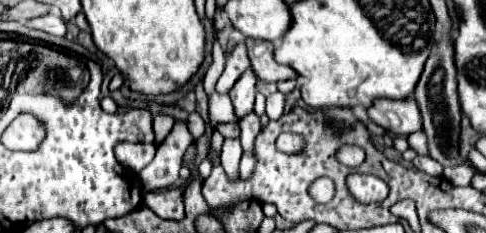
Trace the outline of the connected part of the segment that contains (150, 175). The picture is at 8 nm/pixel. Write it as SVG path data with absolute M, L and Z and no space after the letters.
M175 122L171 134L156 148L152 162L141 171L143 192L165 189L175 183L183 166L183 156L193 144L185 122Z

